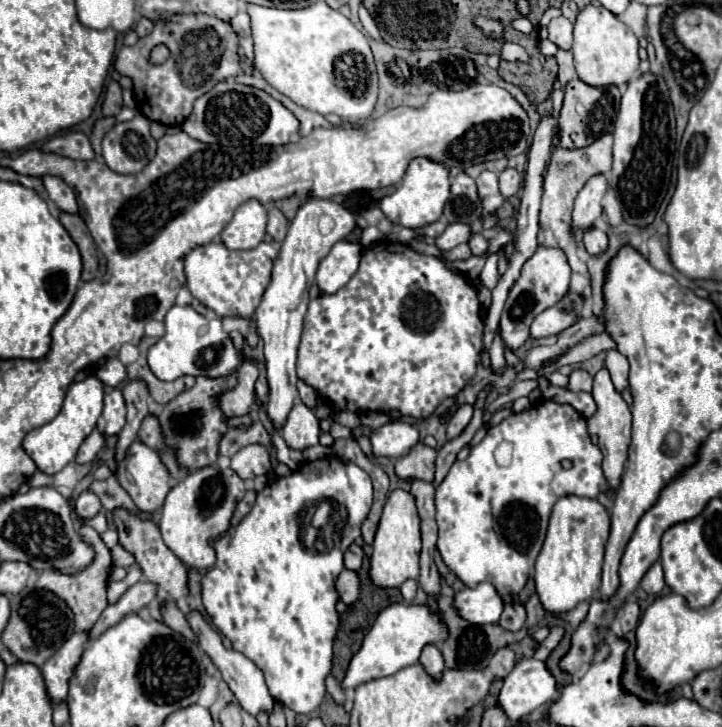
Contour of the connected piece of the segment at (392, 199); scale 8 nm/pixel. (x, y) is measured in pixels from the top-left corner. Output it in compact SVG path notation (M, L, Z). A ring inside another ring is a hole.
M415 158L407 168L403 184L391 196L385 196L381 200L381 210L391 224L405 228L423 228L441 218L443 206L449 198L449 186L449 172L441 164L427 158Z

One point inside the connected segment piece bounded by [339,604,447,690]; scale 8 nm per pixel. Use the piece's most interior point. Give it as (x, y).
(398, 636)

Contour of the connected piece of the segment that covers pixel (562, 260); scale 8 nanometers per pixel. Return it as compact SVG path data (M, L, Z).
M539 244L535 254L527 258L527 264L523 264L519 280L515 280L515 284L511 286L511 292L507 296L507 302L501 314L501 334L507 348L517 350L525 344L525 340L529 338L531 320L543 310L563 300L563 296L569 292L569 278L571 278L571 266L567 262L565 252L557 246Z

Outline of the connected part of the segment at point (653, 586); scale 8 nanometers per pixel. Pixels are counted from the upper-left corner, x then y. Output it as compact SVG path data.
M655 562L655 564L647 570L647 574L643 576L641 588L643 588L647 594L659 594L659 592L663 590L663 586L665 586L665 582L663 582L663 570L661 570L661 564Z

